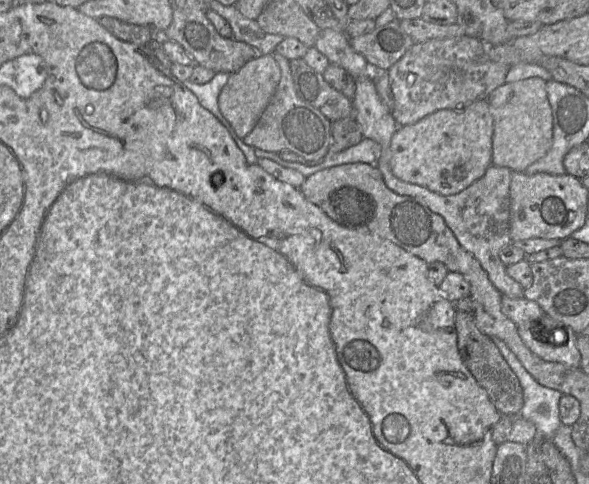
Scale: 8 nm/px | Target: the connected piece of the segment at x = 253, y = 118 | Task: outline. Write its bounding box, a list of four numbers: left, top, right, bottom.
[218,54,280,138]

